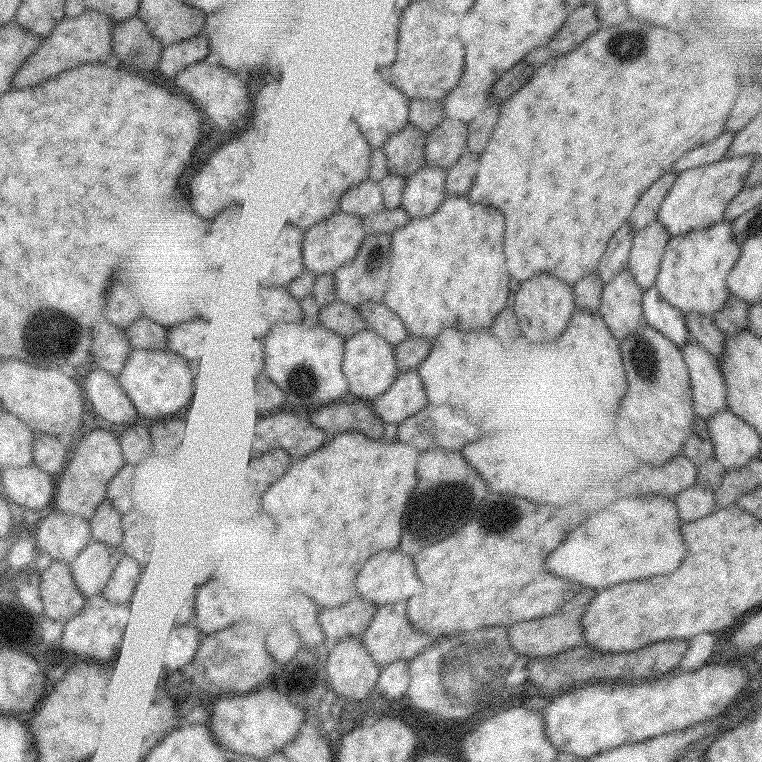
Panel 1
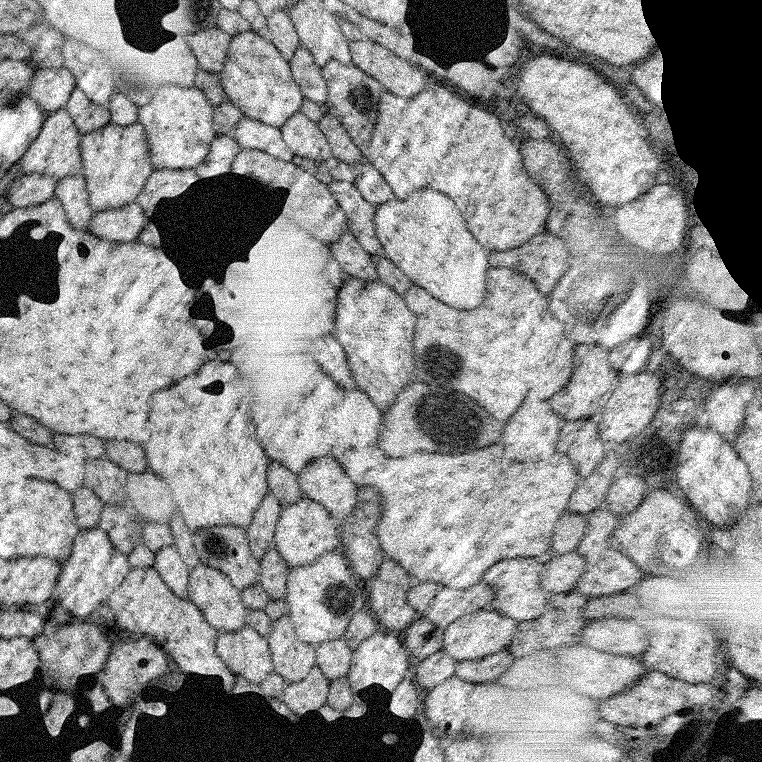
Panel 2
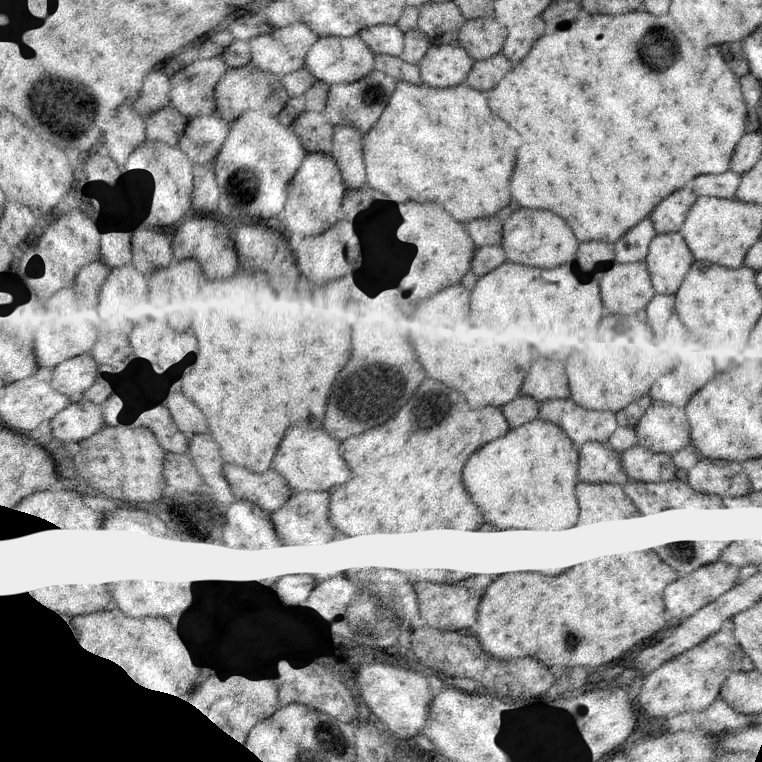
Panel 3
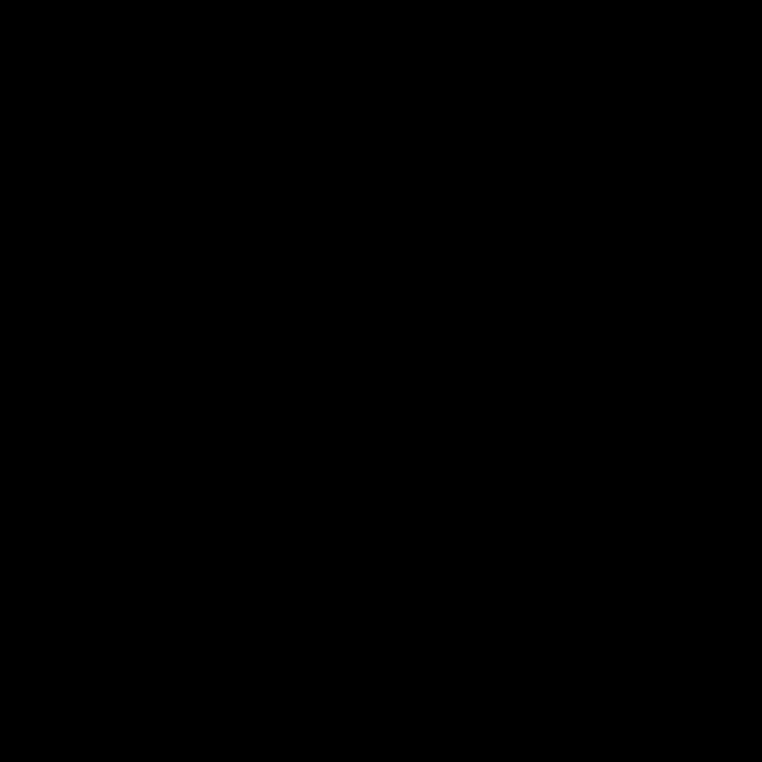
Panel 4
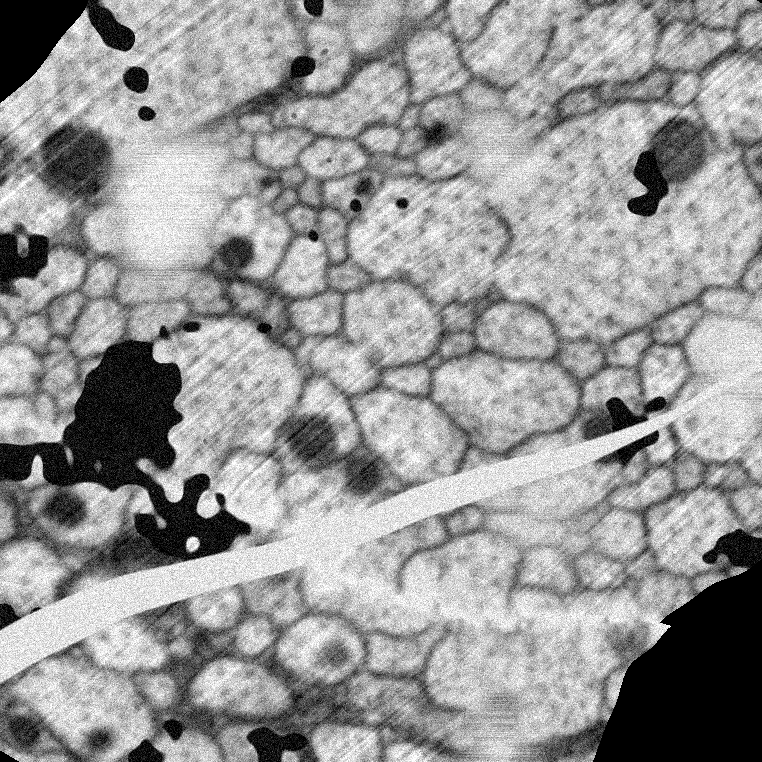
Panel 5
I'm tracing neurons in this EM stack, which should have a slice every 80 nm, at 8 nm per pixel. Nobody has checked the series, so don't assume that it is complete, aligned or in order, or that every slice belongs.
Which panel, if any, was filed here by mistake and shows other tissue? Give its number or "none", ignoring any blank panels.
none

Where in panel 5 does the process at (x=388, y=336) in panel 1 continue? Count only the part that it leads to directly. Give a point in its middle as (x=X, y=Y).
(x=333, y=226)

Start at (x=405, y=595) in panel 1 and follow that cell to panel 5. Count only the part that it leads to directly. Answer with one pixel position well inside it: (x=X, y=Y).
(x=248, y=485)

